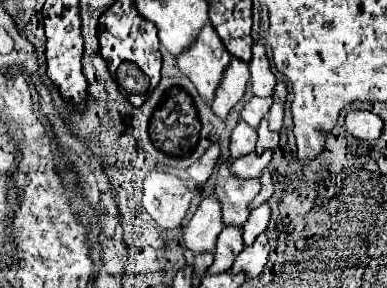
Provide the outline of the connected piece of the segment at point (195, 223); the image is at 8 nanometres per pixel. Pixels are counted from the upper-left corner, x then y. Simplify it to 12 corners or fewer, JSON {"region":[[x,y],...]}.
{"region":[[205,197],[185,229],[185,247],[211,253],[225,225],[219,201]]}

